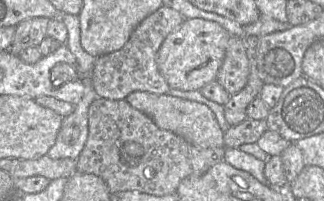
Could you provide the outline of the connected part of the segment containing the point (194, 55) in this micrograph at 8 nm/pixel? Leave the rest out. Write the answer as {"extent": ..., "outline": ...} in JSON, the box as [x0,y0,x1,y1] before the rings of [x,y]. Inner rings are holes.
{"extent":[157,18,230,91],"outline":[[[203,18],[185,19],[165,38],[157,52],[159,72],[171,89],[200,91],[205,85],[216,81],[230,36],[230,33],[215,21]]]}

